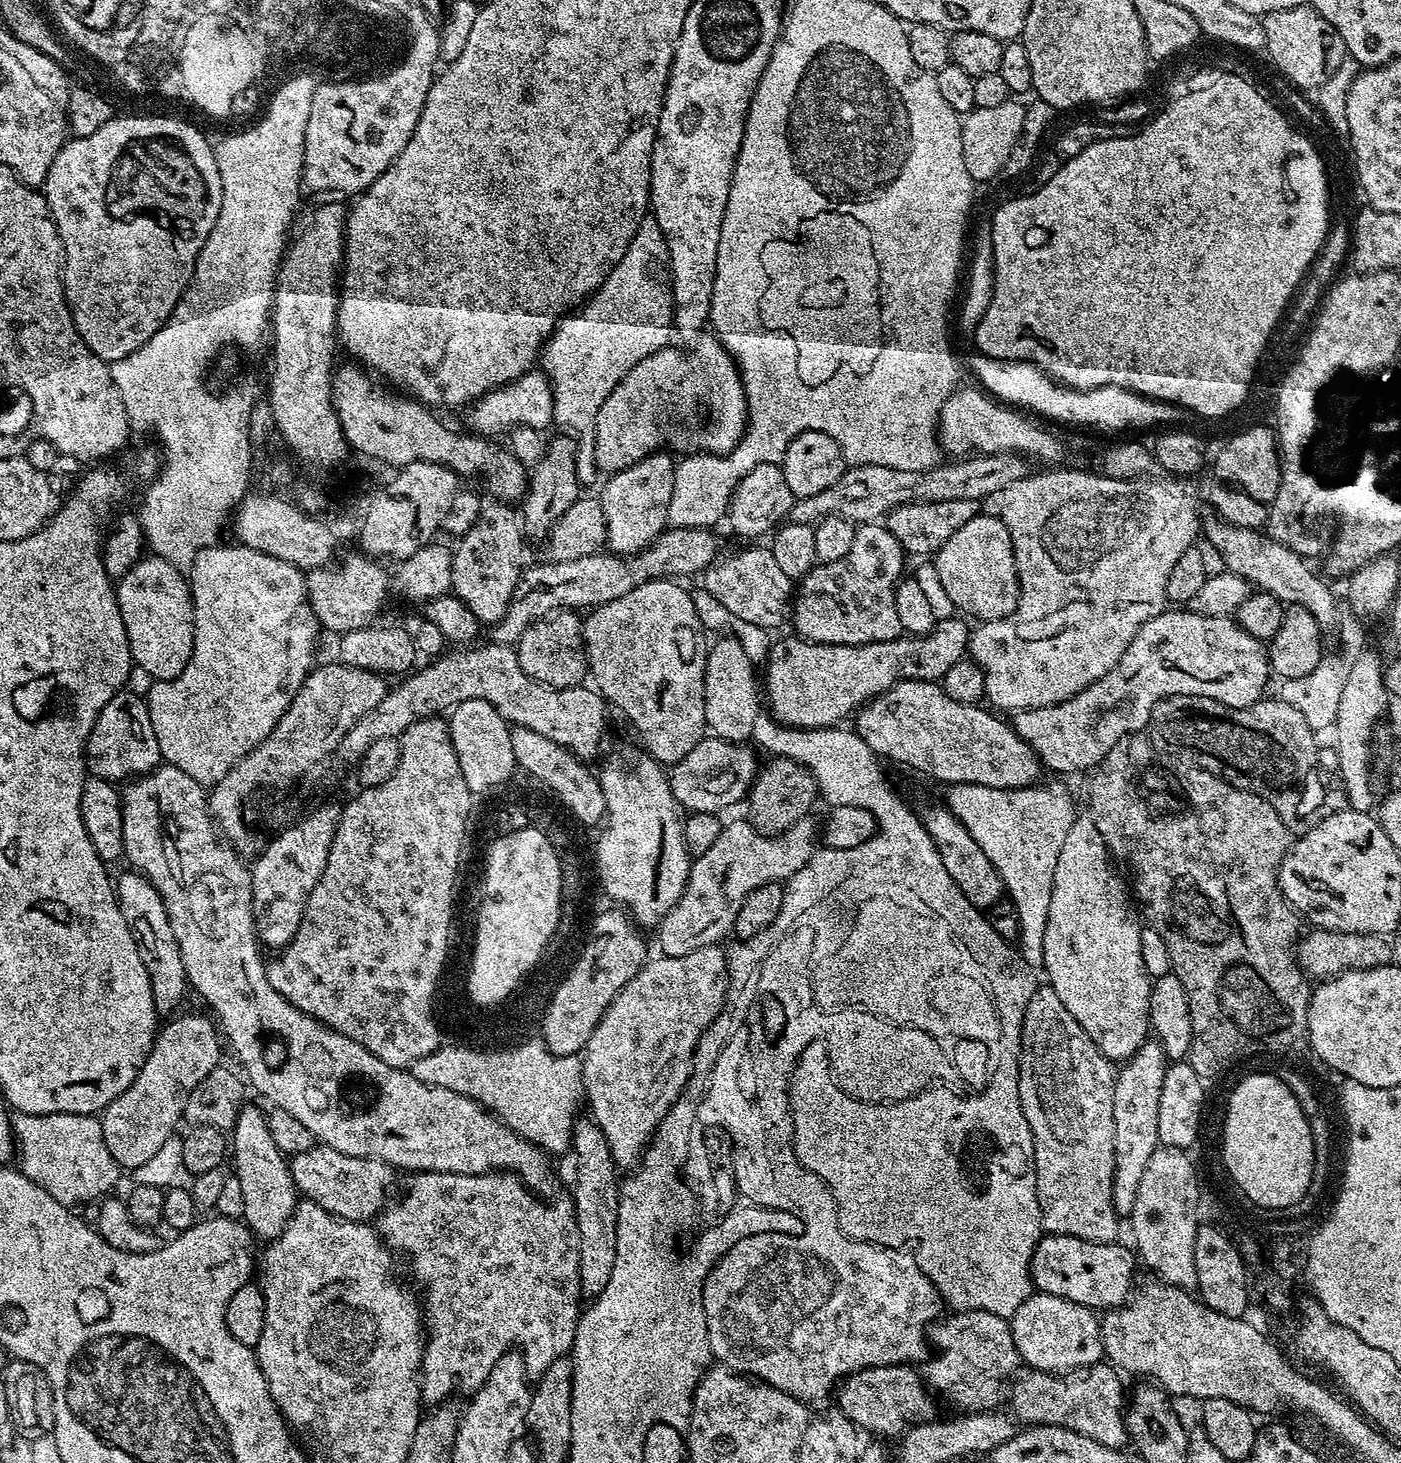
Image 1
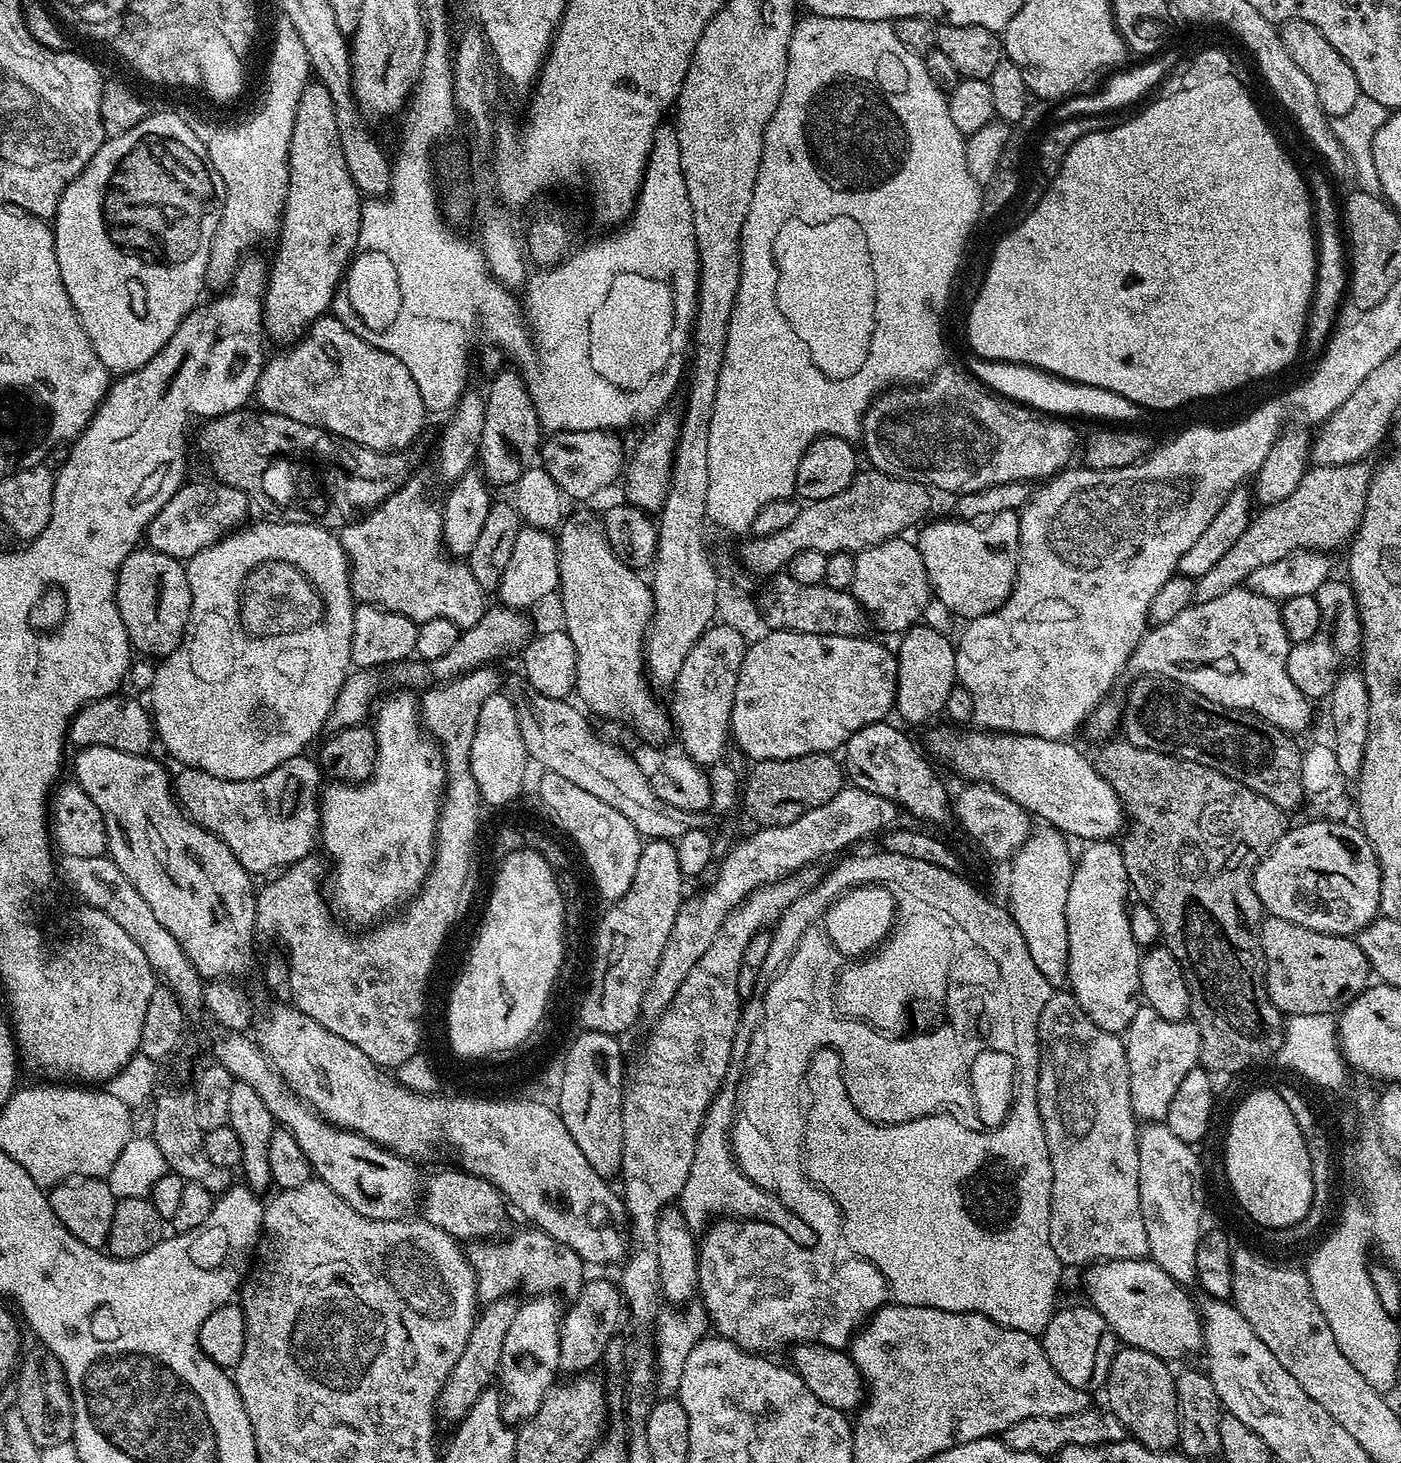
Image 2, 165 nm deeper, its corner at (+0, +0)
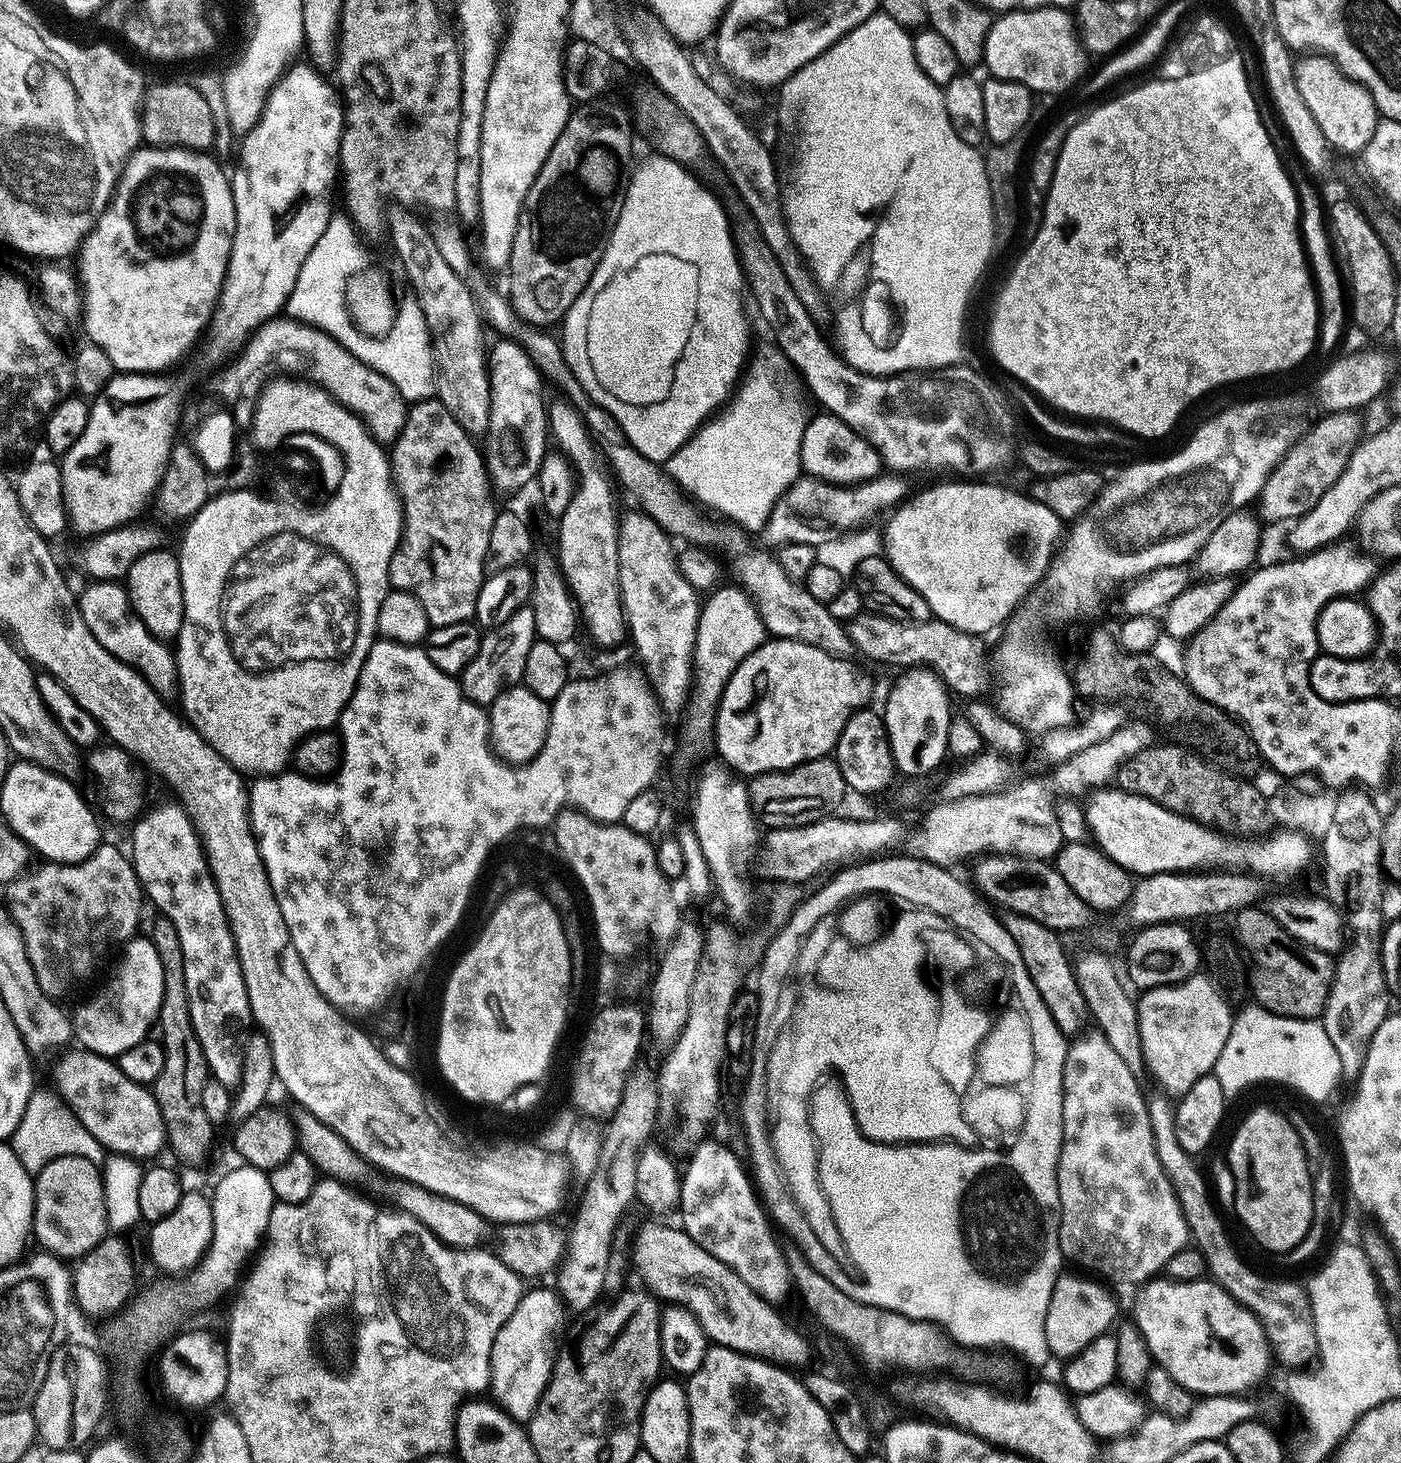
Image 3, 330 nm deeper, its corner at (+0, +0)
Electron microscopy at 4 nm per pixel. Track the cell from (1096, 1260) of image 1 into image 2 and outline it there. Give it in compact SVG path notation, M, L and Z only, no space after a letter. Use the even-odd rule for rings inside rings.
M1152 1259L1101 1260L1087 1265L1083 1272L1087 1303L1106 1318L1121 1345L1141 1348L1169 1362L1203 1349L1204 1325L1197 1301L1188 1297L1185 1285L1174 1282Z

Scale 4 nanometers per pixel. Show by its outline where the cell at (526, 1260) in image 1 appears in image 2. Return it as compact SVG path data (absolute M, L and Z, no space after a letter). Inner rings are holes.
M535 1226L524 1227L528 1228L514 1233L509 1240L500 1238L495 1242L472 1242L467 1245L466 1255L476 1272L477 1297L481 1301L491 1302L501 1300L504 1297L511 1297L515 1288L525 1288L526 1291L530 1292L528 1294L561 1294L560 1292L565 1292L568 1298L574 1298L586 1283L586 1275L584 1276L586 1265L580 1259L580 1255L574 1250L570 1250L570 1246L566 1246L550 1234L546 1234L541 1228Z

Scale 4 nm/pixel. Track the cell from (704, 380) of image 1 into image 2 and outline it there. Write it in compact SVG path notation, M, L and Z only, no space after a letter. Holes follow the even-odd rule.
M590 430L589 432L558 432L549 435L543 441L542 447L538 453L542 461L542 467L554 478L554 482L559 486L561 493L573 496L576 500L589 501L600 487L606 487L608 484L617 483L622 469L626 464L626 452L624 456L624 444L619 440L617 433L612 430Z

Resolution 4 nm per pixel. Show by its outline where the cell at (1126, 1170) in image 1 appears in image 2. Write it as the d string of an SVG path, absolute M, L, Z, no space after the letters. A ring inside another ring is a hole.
M1142 1006L1126 1033L1126 1058L1130 1074L1132 1113L1140 1122L1164 1122L1178 1085L1200 1064L1200 1035L1187 1019L1167 1020L1152 1008Z

